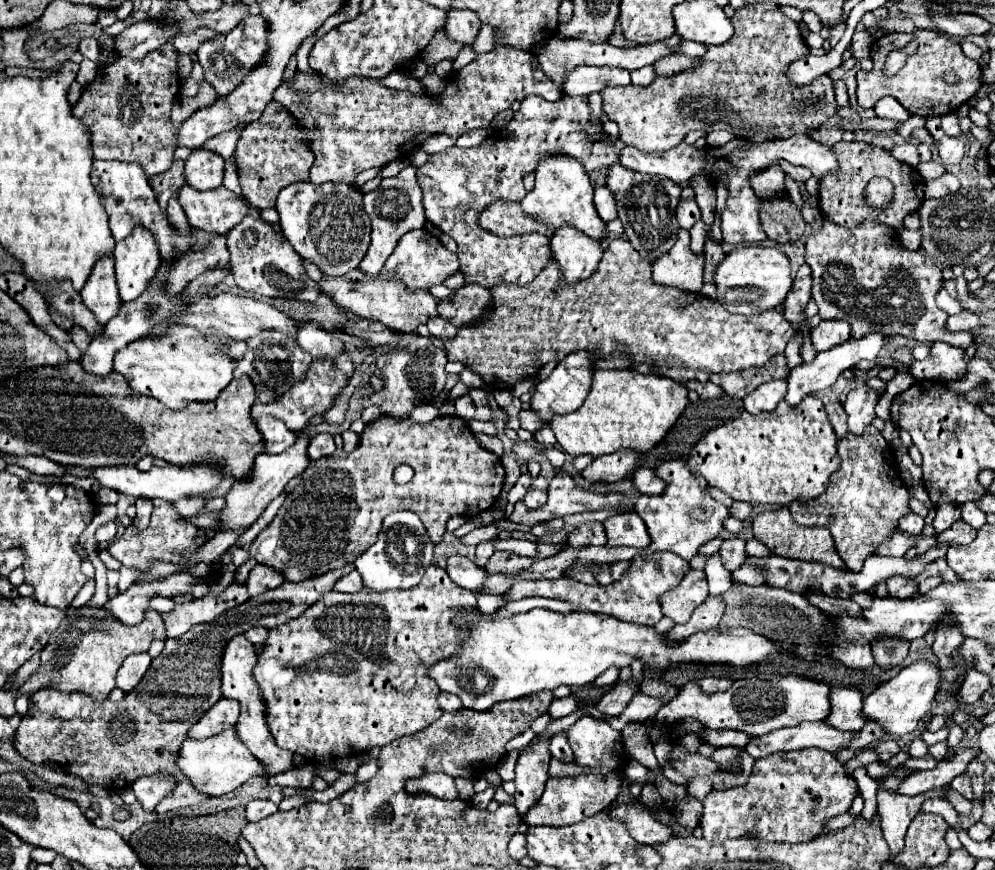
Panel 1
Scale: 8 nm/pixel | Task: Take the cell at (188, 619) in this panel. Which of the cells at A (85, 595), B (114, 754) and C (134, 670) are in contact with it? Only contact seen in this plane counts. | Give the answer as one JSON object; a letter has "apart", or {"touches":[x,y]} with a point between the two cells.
{"A":"apart","B":{"touches":[208,623]},"C":"apart"}

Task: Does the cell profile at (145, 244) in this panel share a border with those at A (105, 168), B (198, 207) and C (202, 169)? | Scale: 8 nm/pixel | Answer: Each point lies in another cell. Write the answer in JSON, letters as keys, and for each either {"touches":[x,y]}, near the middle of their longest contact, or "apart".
{"A":{"touches":[151,235]},"B":"apart","C":"apart"}

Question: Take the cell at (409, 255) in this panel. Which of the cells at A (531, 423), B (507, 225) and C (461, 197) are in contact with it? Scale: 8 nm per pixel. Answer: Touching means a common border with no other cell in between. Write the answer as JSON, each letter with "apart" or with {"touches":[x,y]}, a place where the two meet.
{"A":"apart","B":"apart","C":{"touches":[459,261]}}

